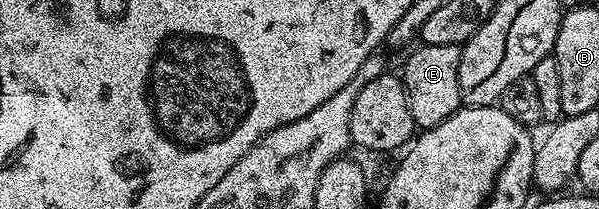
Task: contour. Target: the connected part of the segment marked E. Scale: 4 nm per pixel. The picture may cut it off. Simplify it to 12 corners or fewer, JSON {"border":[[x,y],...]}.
{"border":[[419,45],[400,70],[419,131],[463,105],[462,47]]}

